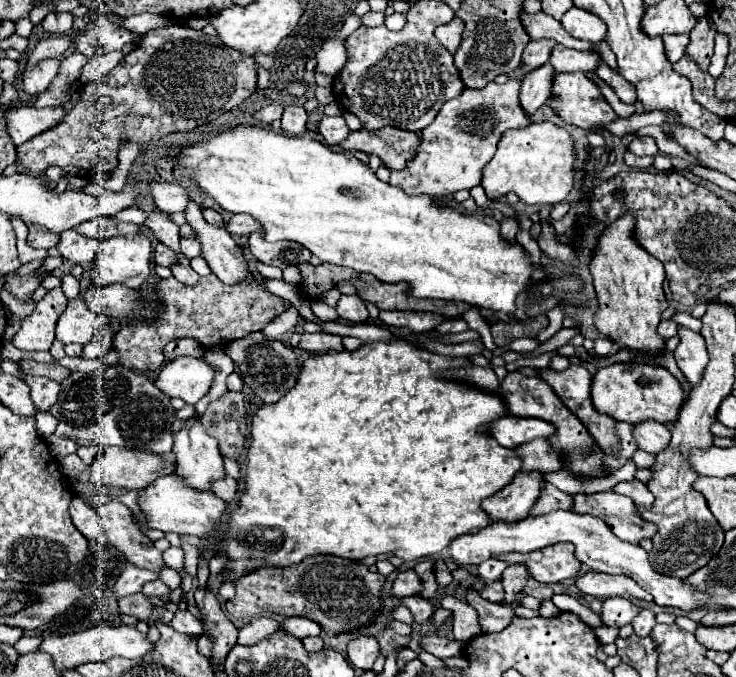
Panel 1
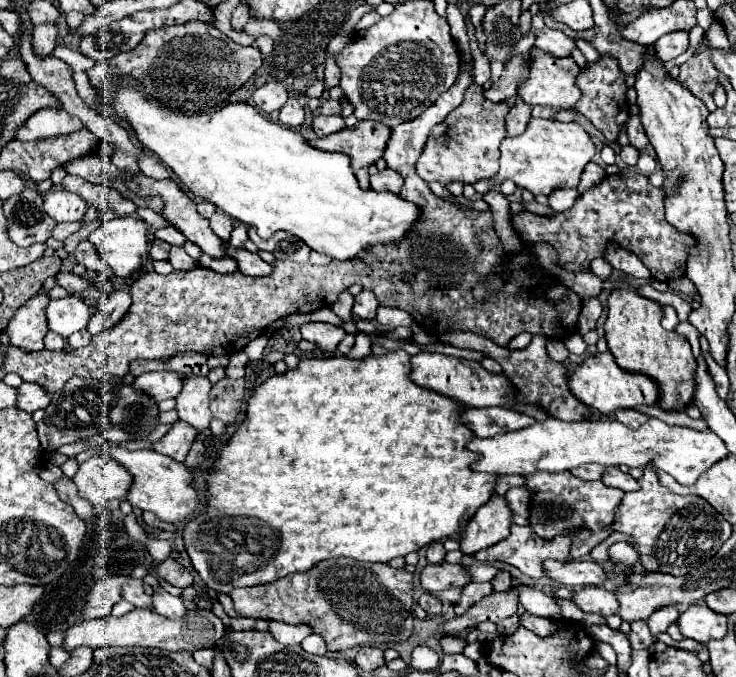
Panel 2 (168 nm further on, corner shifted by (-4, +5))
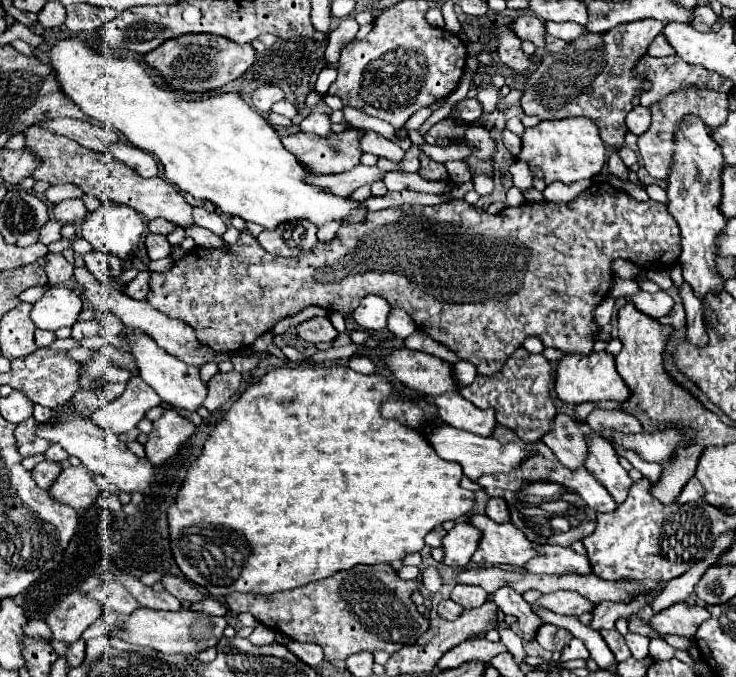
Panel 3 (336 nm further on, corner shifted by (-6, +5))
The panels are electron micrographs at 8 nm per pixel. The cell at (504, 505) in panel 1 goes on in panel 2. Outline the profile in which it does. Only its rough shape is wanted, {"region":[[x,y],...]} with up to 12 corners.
{"region":[[492,497],[460,531],[474,555],[508,537],[512,513]]}

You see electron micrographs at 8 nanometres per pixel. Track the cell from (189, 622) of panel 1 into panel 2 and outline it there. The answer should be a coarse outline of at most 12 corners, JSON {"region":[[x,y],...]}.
{"region":[[154,589],[152,609],[168,619],[186,613],[182,599]]}

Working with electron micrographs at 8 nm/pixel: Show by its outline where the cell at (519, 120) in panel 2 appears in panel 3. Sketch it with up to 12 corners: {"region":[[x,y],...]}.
{"region":[[508,129],[500,131],[502,143],[512,155],[520,151],[522,139]]}

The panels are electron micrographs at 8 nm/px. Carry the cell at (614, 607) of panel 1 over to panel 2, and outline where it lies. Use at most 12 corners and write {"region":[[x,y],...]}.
{"region":[[584,587],[570,597],[578,609],[616,613],[616,597],[602,587]]}

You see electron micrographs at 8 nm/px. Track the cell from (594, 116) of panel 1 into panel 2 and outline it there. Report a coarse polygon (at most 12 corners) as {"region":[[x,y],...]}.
{"region":[[528,51],[528,79],[518,97],[528,105],[572,109],[580,99],[572,57]]}

